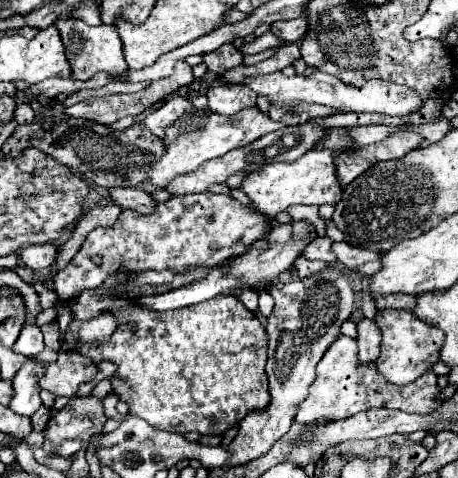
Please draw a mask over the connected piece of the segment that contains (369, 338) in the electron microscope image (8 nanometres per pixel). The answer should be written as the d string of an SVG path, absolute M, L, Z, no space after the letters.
M363 318L357 324L357 330L359 330L359 336L357 336L359 362L375 362L379 354L379 346L381 346L381 330L369 318Z

